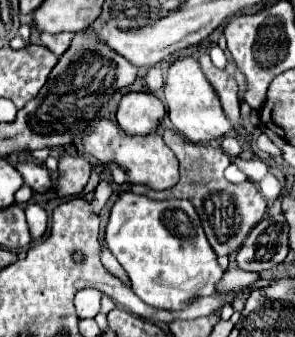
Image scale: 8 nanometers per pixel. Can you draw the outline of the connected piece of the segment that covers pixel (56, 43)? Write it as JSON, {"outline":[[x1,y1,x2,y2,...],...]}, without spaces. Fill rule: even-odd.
{"outline":[[61,32,61,34,41,34,43,46,47,46,55,56,61,56,71,42,73,34,71,32]]}

